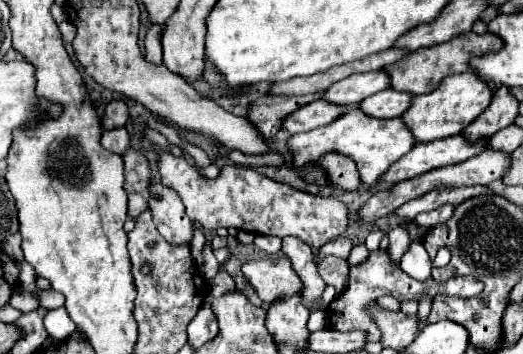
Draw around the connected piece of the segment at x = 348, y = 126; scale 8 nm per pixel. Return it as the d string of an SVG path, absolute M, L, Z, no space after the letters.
M359 108L349 110L347 114L343 114L341 118L333 120L327 126L315 128L305 134L295 134L289 138L289 148L293 150L295 166L303 166L307 162L317 162L323 152L337 150L355 160L361 180L369 186L375 186L381 180L381 176L389 170L389 166L395 164L401 156L405 156L409 152L409 148L413 148L415 144L417 144L417 140L411 136L409 128L399 118L391 118L391 120L373 118Z

